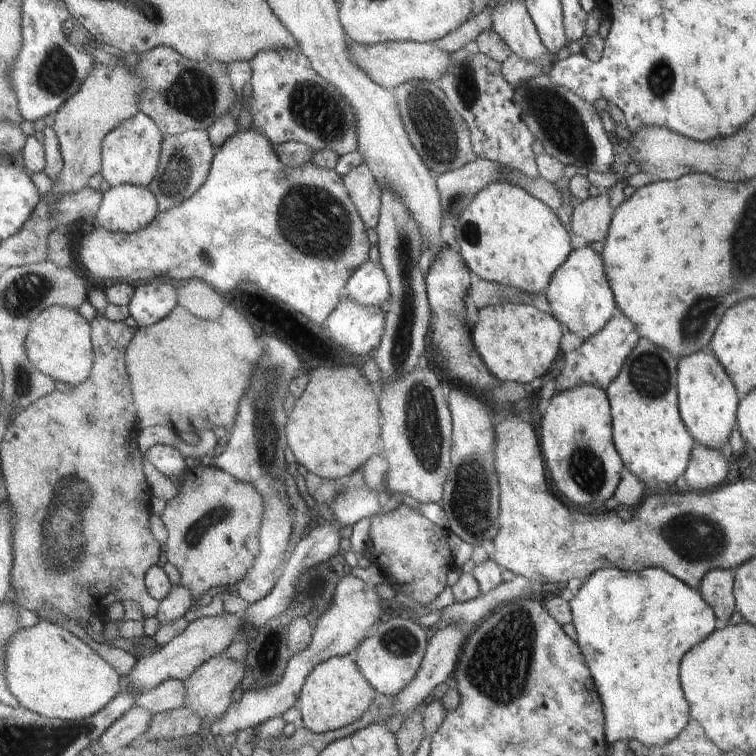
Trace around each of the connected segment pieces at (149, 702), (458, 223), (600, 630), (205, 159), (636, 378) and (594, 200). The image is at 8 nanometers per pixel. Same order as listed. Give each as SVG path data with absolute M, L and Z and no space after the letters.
M170 679L158 686L152 692L141 694L137 704L154 714L178 710L188 704L188 688L186 682L180 679Z
M490 184L453 224L467 266L482 280L538 294L572 254L570 235L540 199L513 184Z
M658 567L640 572L605 568L586 578L569 604L577 644L602 700L604 737L608 744L628 739L646 746L664 746L680 736L691 719L679 679L680 661L716 630L716 615L700 596L699 589L690 588Z
M193 130L178 136L166 137L160 172L150 186L152 192L156 193L162 212L182 206L184 202L192 200L200 192L200 188L208 182L212 174L217 154L215 144L212 144L207 130Z
M639 338L620 374L606 389L611 406L613 441L624 466L640 482L662 482L668 484L668 488L674 488L676 480L685 474L695 443L680 416L677 366L676 357L667 348Z
M593 192L586 200L579 200L573 206L572 230L588 245L606 238L614 211L609 205L608 194Z

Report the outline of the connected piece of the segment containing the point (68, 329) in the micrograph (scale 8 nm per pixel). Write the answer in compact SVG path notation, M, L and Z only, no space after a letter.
M51 306L44 310L30 326L27 345L32 362L54 380L70 385L84 384L95 370L93 323L76 309Z

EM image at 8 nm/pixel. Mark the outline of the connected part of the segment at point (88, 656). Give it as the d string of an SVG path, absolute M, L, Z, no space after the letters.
M40 621L36 626L20 630L8 646L8 680L12 684L12 692L20 700L22 706L45 717L64 721L78 721L104 711L123 691L122 675L112 664L93 647L93 643L81 639L67 628Z

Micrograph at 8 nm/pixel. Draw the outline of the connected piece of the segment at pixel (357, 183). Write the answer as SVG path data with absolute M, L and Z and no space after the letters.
M365 162L342 176L344 186L351 193L367 229L377 229L383 215L383 187Z

